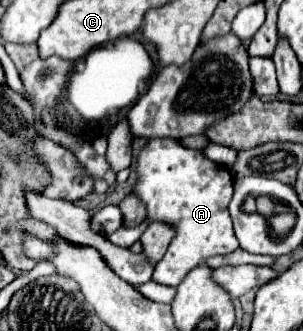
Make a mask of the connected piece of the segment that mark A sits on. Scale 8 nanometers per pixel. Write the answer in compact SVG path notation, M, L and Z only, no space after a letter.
M152 138L138 154L138 180L132 194L148 206L148 218L132 230L124 228L124 232L114 232L109 240L120 248L130 248L142 236L150 220L176 226L176 236L152 274L152 280L158 284L176 288L204 258L229 254L239 247L228 214L232 176L220 164L206 160L200 150L188 150L172 138Z

